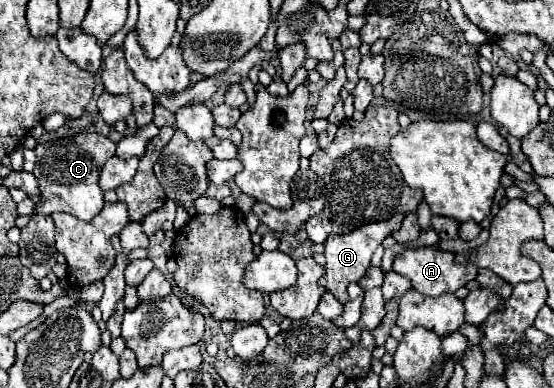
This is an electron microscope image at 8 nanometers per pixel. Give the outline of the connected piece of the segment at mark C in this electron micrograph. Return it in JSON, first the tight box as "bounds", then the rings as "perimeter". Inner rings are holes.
{"bounds":[33,133,115,221],"perimeter":[[[79,133],[67,139],[41,143],[35,147],[37,163],[33,175],[39,181],[43,205],[37,213],[51,215],[53,211],[71,213],[83,221],[97,217],[105,205],[103,191],[99,189],[99,171],[115,155],[115,143],[101,133]]]}

